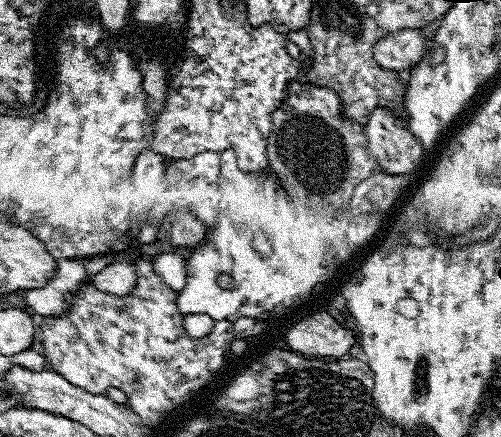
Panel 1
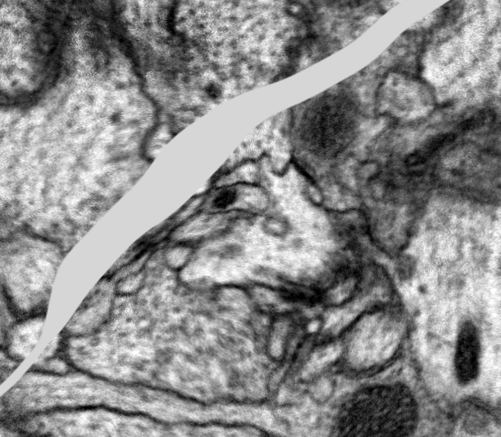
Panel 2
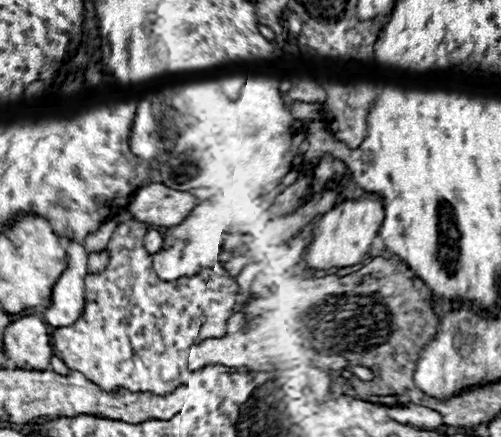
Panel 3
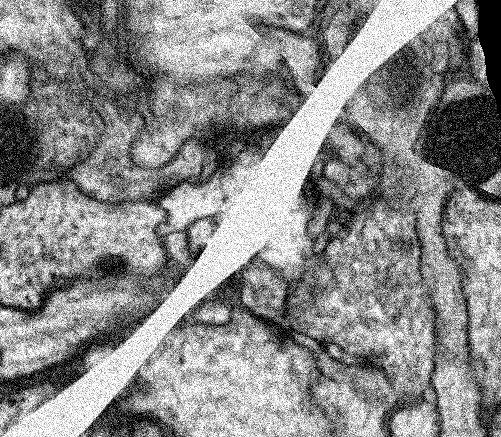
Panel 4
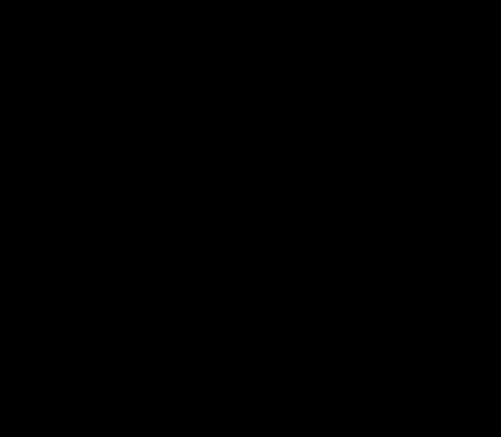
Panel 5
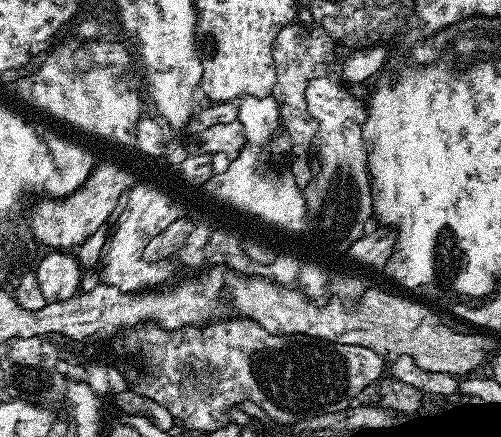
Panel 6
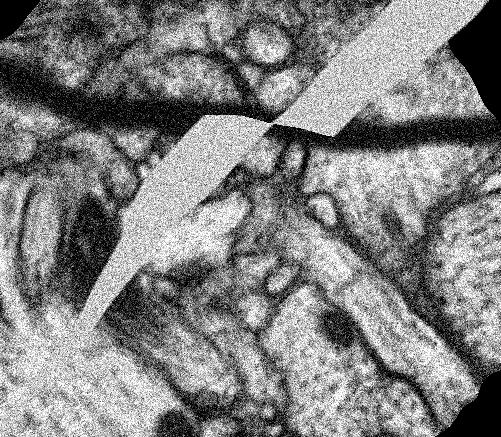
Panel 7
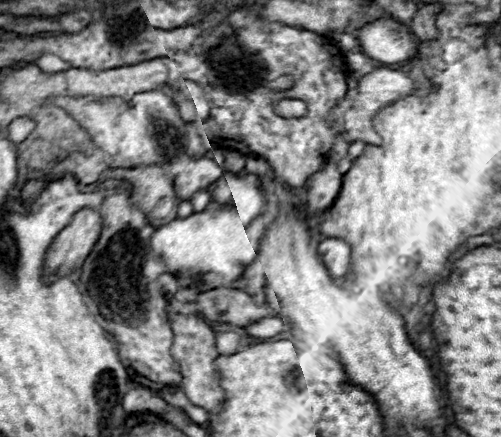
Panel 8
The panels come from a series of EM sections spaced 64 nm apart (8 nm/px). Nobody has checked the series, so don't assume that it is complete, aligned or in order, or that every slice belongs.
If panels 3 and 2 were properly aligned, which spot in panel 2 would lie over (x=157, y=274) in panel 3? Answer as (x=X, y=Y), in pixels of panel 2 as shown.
(x=187, y=284)

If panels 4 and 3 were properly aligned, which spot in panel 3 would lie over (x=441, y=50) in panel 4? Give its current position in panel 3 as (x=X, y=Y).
(x=376, y=373)

